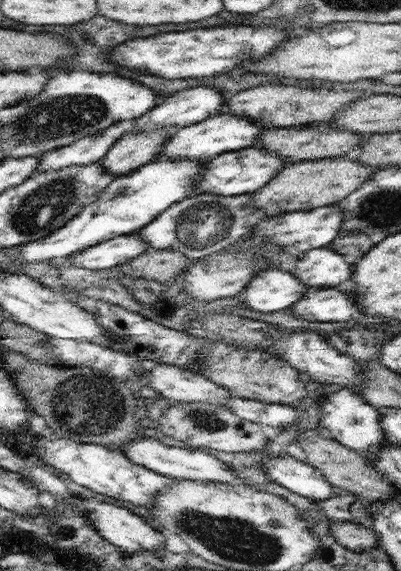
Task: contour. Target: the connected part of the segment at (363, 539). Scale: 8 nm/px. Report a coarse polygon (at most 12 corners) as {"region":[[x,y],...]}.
{"region":[[334,520],[335,540],[352,551],[379,547],[372,525]]}

